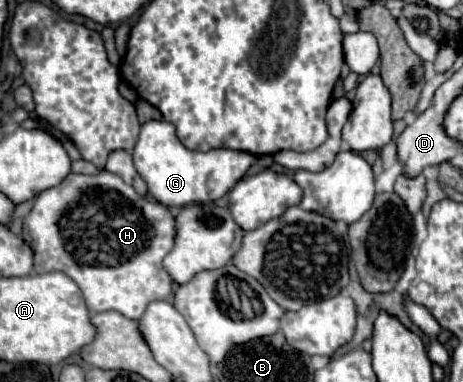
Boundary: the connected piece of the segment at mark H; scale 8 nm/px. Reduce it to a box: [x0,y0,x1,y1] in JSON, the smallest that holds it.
[23,169,173,319]

